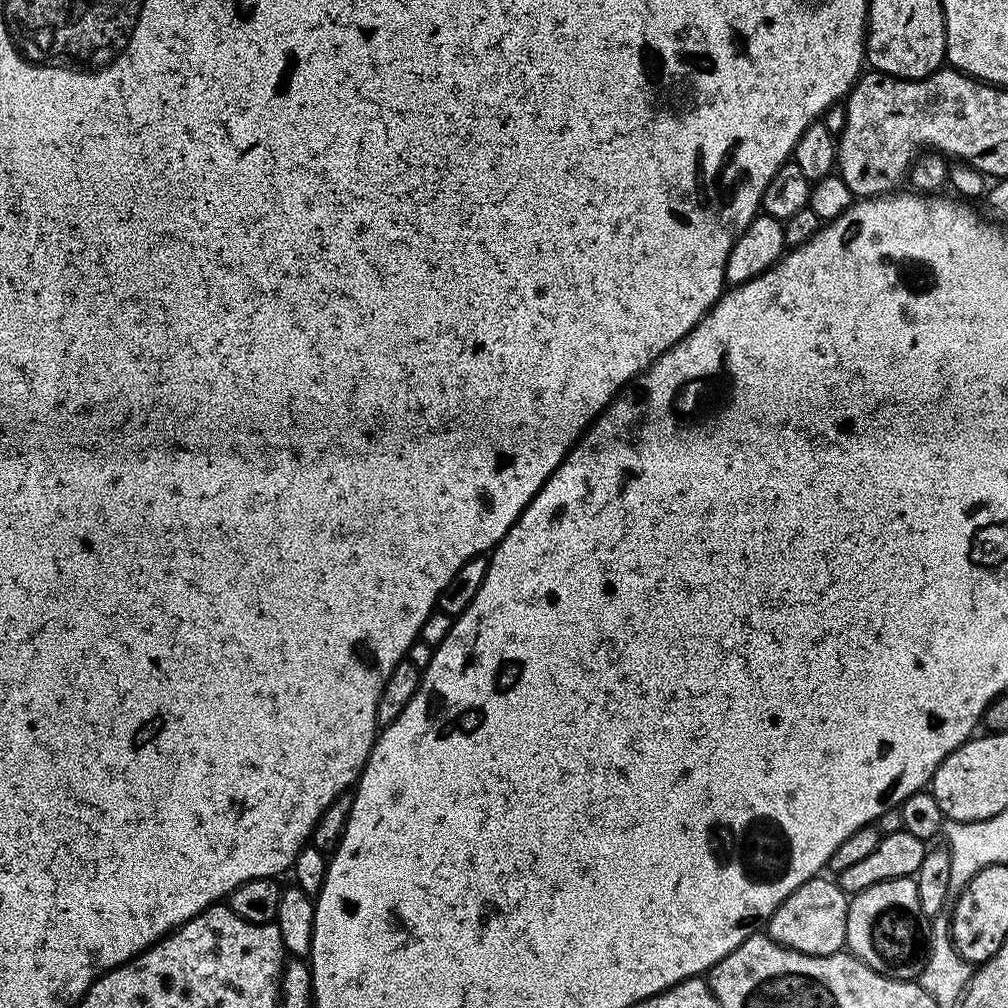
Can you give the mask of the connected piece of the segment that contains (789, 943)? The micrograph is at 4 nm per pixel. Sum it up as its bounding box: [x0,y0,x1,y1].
[766,879,849,956]

